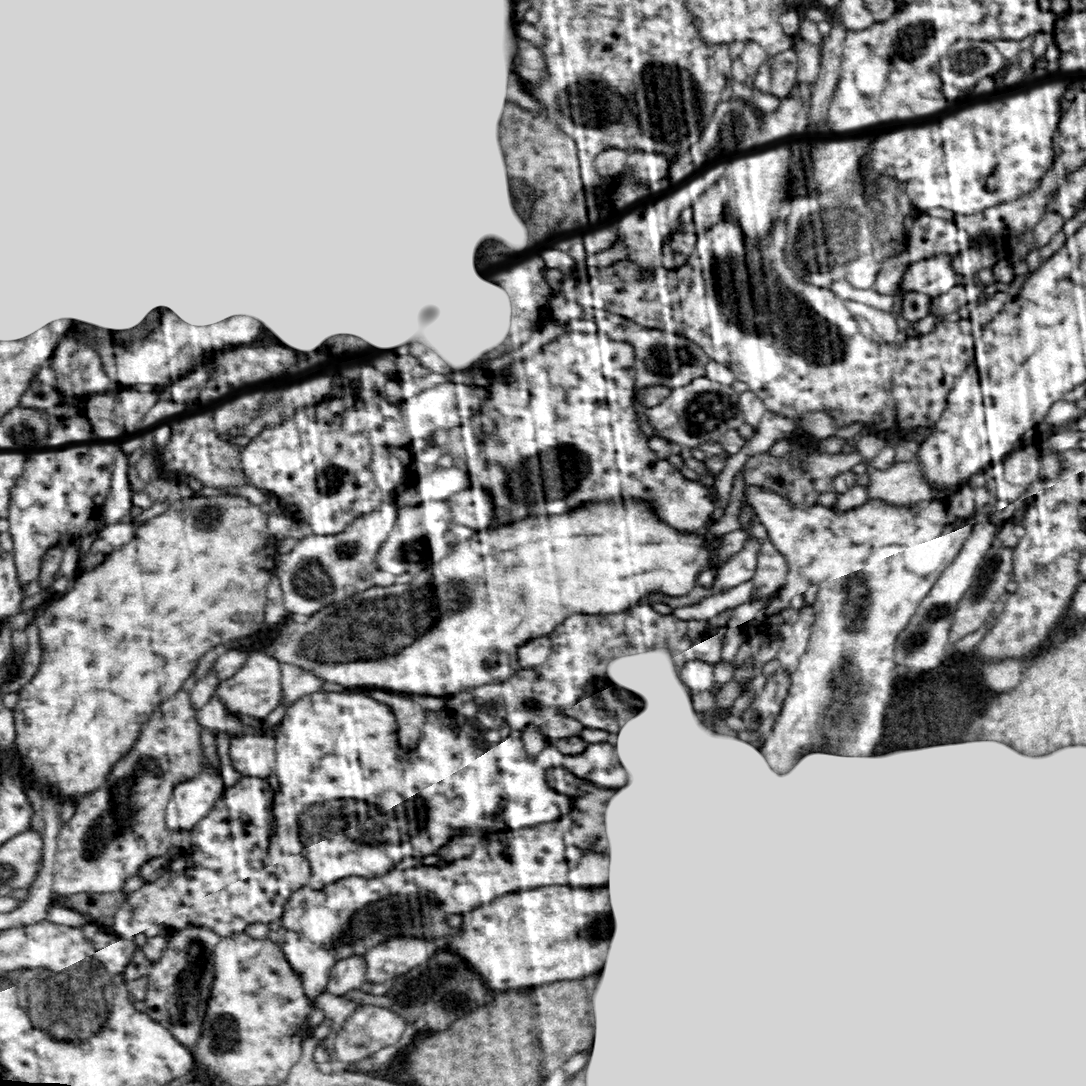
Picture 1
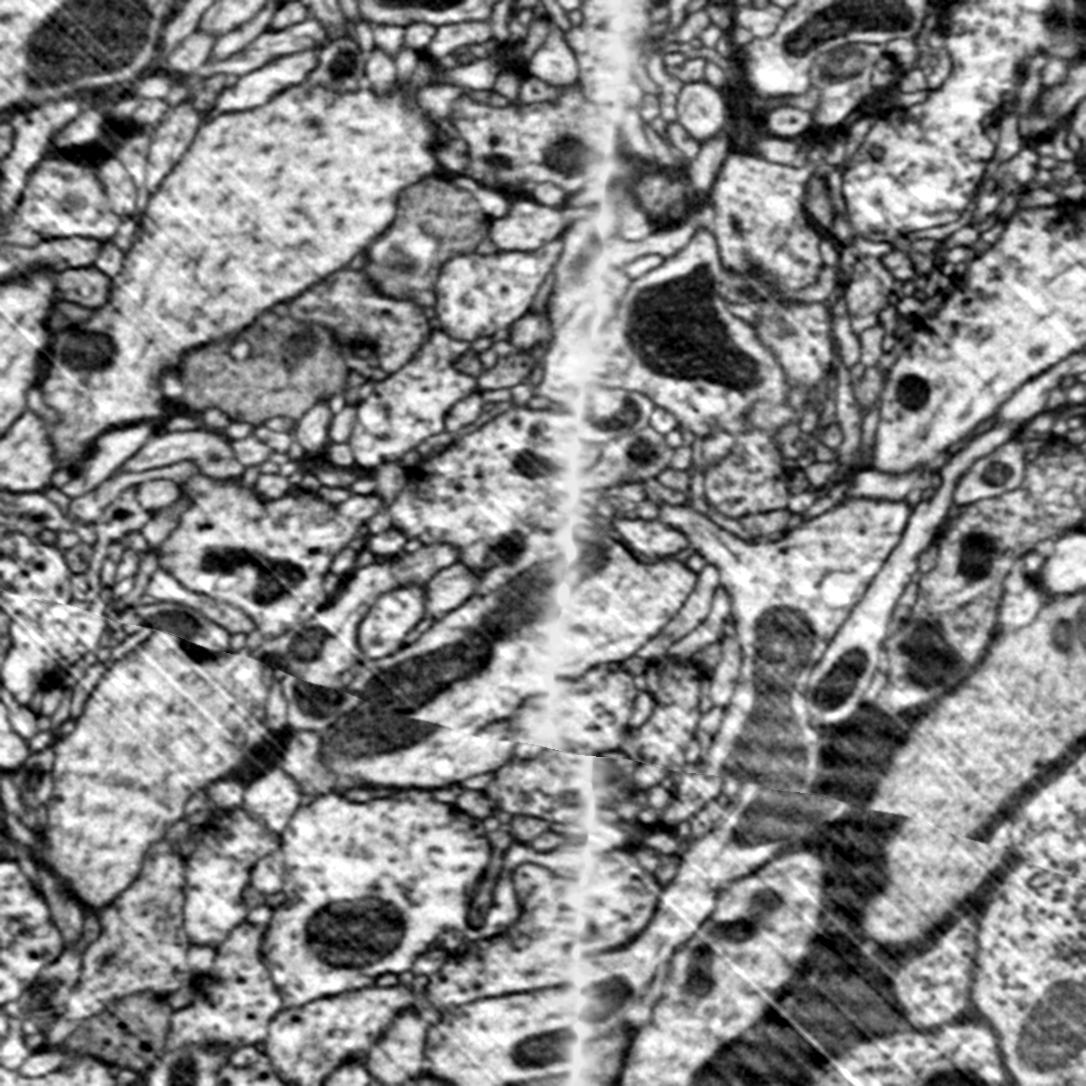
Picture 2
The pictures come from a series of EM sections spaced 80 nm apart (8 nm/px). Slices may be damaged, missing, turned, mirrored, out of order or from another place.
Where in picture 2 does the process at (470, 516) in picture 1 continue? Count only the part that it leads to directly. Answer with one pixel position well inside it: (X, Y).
(452, 587)

